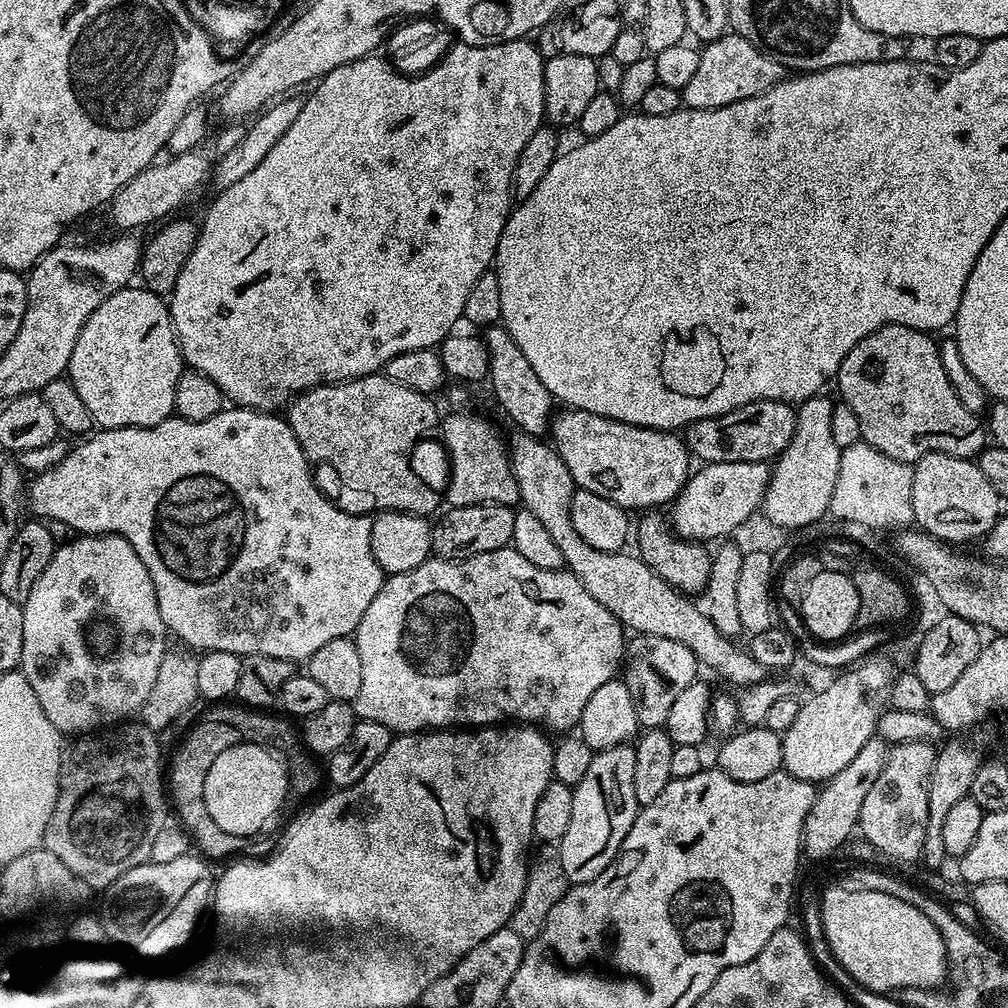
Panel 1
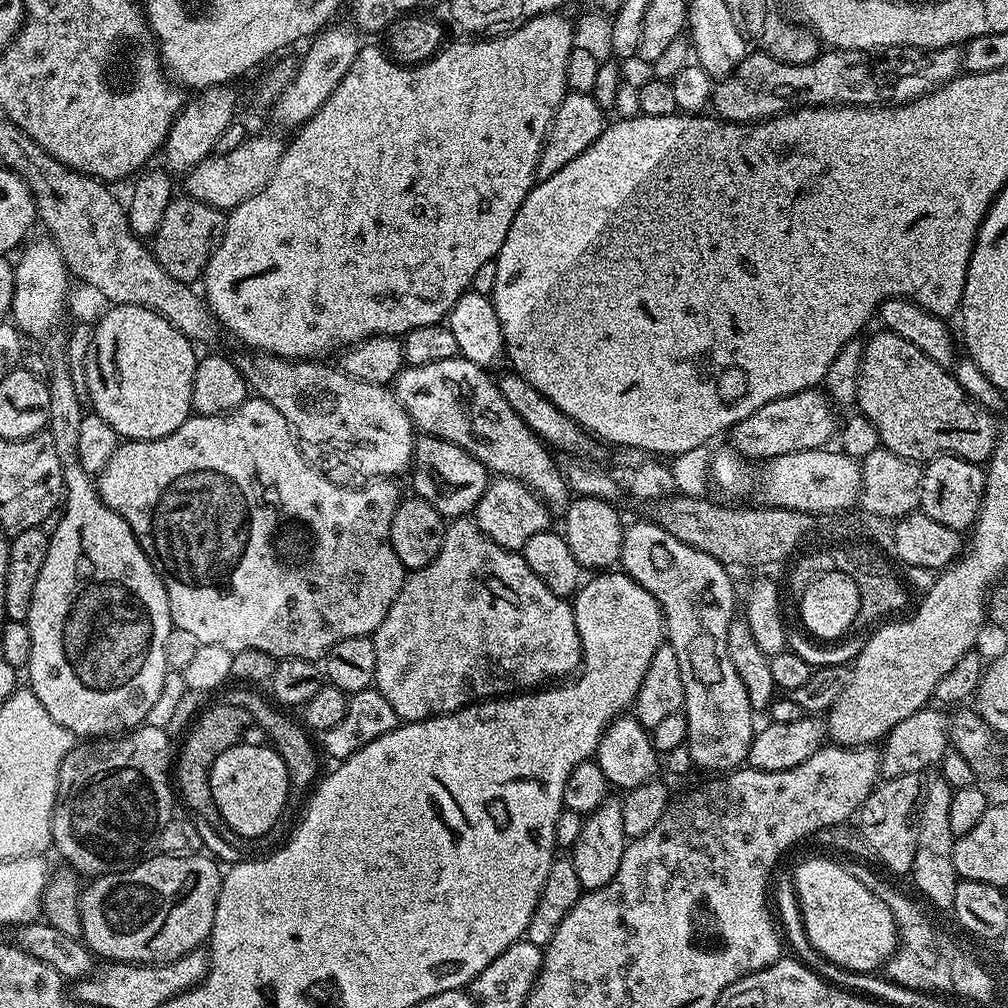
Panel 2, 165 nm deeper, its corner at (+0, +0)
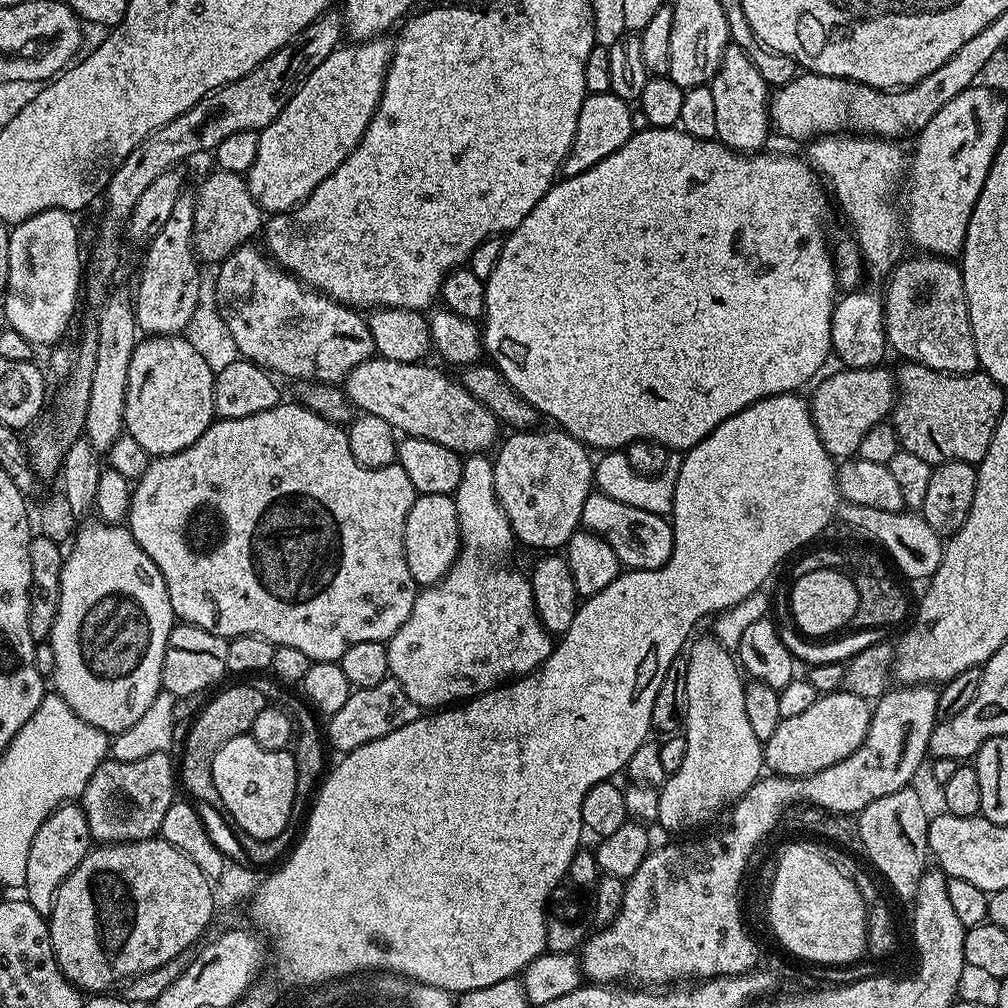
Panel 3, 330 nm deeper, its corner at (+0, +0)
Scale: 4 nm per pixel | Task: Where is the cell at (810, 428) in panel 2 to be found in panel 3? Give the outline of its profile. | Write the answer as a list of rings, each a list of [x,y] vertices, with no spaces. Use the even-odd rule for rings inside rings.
[[[888,366],[841,367],[839,371],[833,376],[825,375],[815,385],[817,388],[810,395],[812,421],[833,458],[852,458],[859,453],[866,430],[889,419],[892,406],[896,403],[898,387],[893,369],[888,369]]]

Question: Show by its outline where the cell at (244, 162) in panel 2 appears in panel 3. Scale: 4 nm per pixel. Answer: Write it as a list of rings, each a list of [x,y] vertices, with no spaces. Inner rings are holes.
[[[384,38],[336,48],[305,78],[278,118],[259,129],[258,154],[246,179],[261,210],[291,212],[356,149],[376,112],[393,51]]]

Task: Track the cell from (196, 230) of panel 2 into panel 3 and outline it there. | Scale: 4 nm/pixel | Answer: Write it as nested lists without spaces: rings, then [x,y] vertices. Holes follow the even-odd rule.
[[[219,170],[200,184],[200,193],[194,196],[194,226],[192,227],[192,250],[201,261],[211,266],[219,265],[236,248],[249,243],[252,235],[262,228],[262,210],[250,194],[248,181],[244,176]]]

